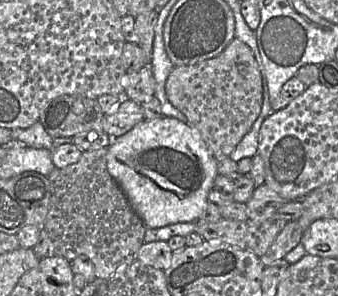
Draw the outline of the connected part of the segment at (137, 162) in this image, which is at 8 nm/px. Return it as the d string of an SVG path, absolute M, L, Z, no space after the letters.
M166 116L144 119L124 135L112 139L107 152L107 169L148 228L200 219L218 175L216 158L200 132Z

